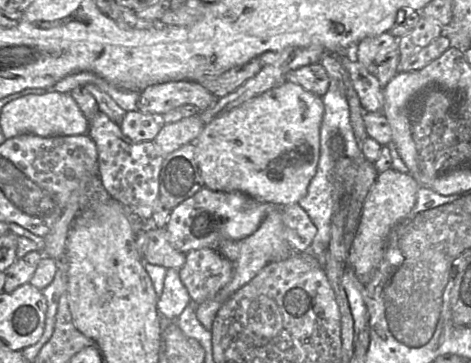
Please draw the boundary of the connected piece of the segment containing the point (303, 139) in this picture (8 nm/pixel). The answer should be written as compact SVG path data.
M286 81L214 119L192 143L204 186L218 192L238 191L278 207L298 204L317 172L323 114L321 97L299 84Z

